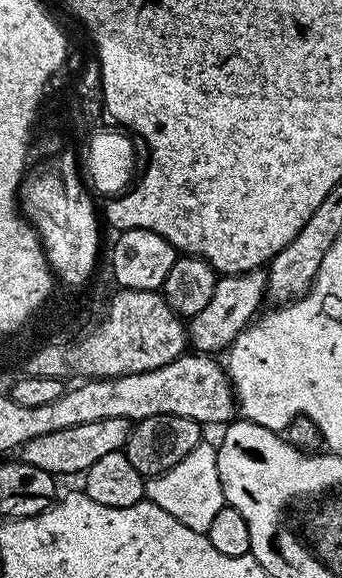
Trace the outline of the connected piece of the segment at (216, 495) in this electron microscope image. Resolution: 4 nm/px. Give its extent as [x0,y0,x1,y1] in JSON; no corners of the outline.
[146,440,226,533]

